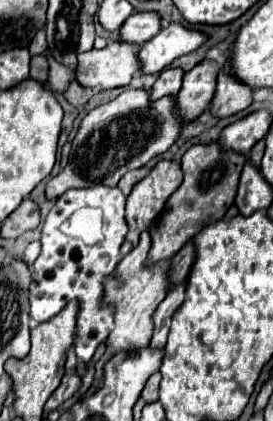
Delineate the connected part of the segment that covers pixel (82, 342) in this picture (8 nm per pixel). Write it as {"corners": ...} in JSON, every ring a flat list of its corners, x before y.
{"corners":[[96,184,92,188,66,190,64,196,58,198,56,206,50,210,50,214,44,220,42,238,40,238,42,252,32,266,32,284,30,284,30,318,32,320,30,324,36,326,40,322,46,322,54,314,58,314,66,306,68,300,78,298,80,312,78,312,74,348,76,348,76,356,84,362,92,360,98,344,102,344,108,338,110,330,114,328,114,310,110,306,104,306,100,298,104,294,104,278,108,274,114,274,114,268,120,262,120,246,128,232,124,208,126,208,126,196,116,186,106,188,102,184]]}

